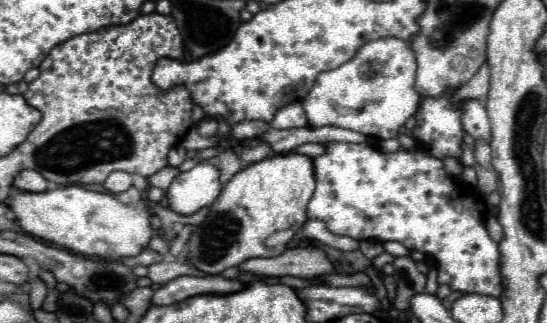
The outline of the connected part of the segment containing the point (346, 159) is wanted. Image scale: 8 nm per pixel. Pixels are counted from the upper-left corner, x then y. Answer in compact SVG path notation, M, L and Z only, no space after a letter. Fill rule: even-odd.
M325 143L325 153L313 159L313 171L315 171L317 187L315 187L315 193L313 193L311 201L309 201L309 205L307 205L307 219L321 219L331 233L335 233L335 235L347 235L347 237L353 237L357 241L361 241L361 239L379 239L383 243L387 243L387 241L399 241L405 247L419 249L421 253L435 257L437 271L439 271L439 283L447 283L453 291L481 293L481 295L491 295L491 297L499 297L501 295L503 285L501 285L501 275L499 275L499 249L497 249L497 243L489 237L489 233L485 229L485 223L483 223L483 205L473 195L473 191L469 191L465 187L459 187L445 173L443 163L439 159L429 157L429 155L421 153L419 149L415 149L415 151L397 149L395 153L381 153L379 149L373 149L373 147L365 145L365 143L359 143L359 145L355 145L355 143Z

